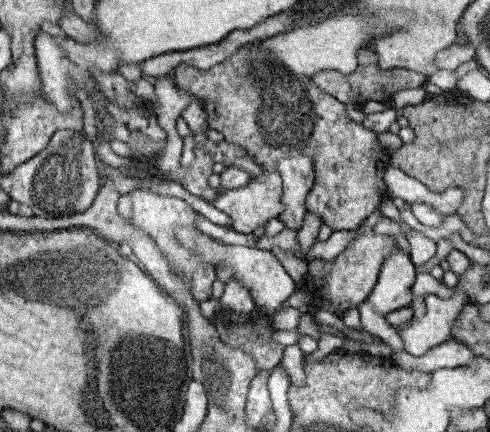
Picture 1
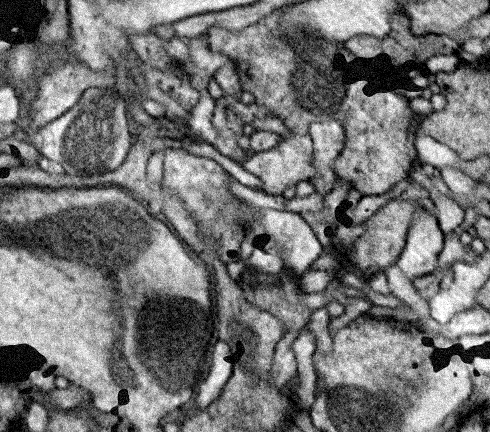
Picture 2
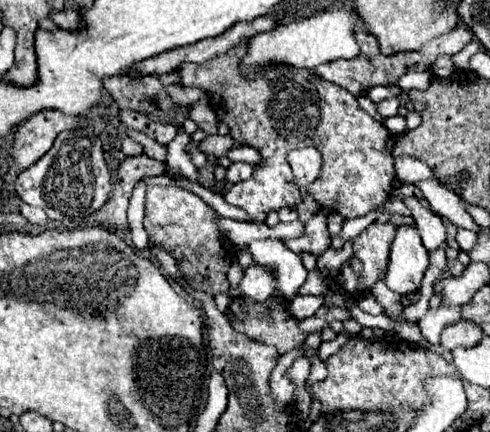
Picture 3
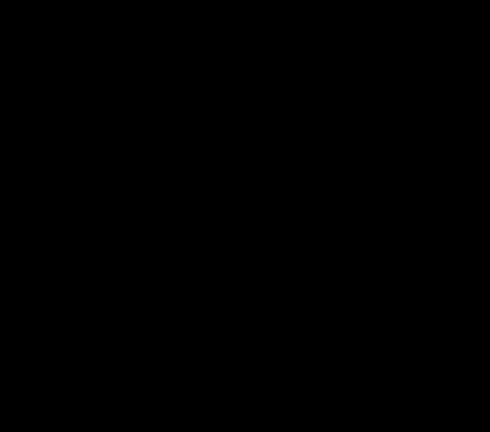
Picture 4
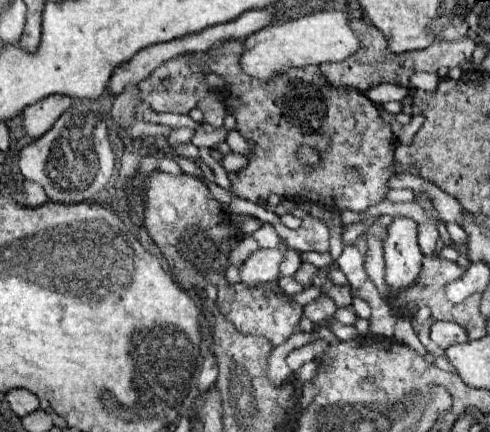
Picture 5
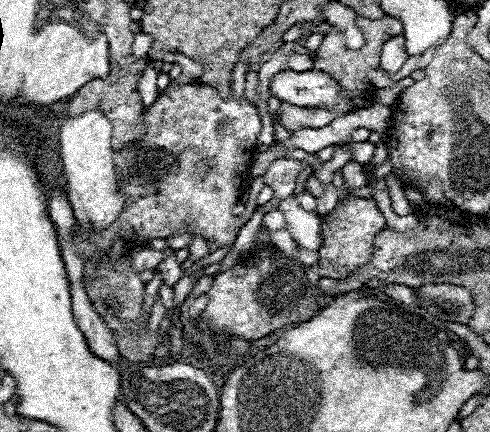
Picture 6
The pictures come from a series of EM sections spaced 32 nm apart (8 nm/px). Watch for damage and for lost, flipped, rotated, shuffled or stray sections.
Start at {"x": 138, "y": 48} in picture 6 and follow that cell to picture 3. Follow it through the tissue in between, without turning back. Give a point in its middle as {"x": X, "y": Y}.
{"x": 411, "y": 80}

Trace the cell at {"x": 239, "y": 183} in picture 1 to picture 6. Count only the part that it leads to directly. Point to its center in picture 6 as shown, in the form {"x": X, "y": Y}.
{"x": 198, "y": 250}

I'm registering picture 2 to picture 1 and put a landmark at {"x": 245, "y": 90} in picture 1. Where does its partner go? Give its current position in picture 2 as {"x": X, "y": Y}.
{"x": 278, "y": 52}

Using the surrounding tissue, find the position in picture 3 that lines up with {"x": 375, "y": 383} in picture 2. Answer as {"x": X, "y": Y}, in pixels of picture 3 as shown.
{"x": 371, "y": 404}

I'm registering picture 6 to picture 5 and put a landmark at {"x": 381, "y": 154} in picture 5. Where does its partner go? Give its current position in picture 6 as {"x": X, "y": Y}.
{"x": 207, "y": 97}

